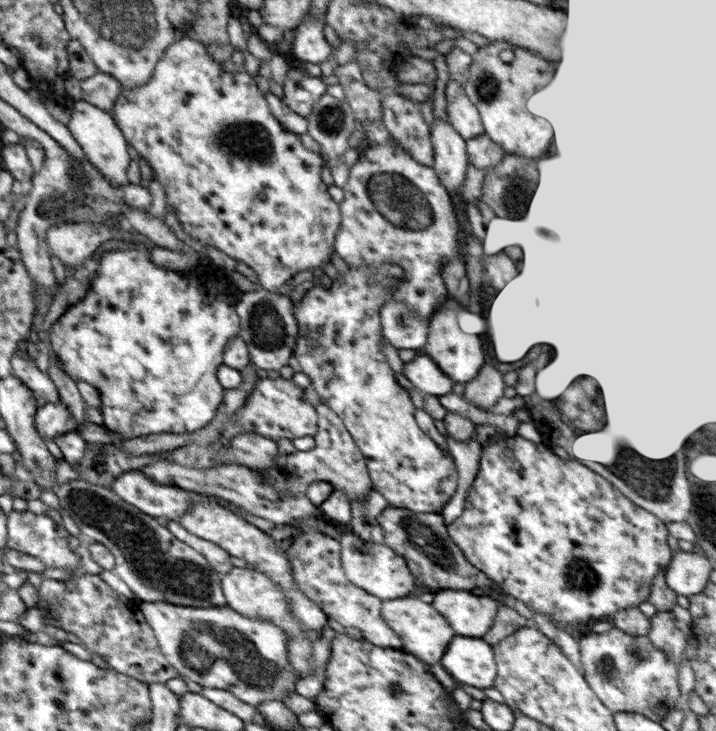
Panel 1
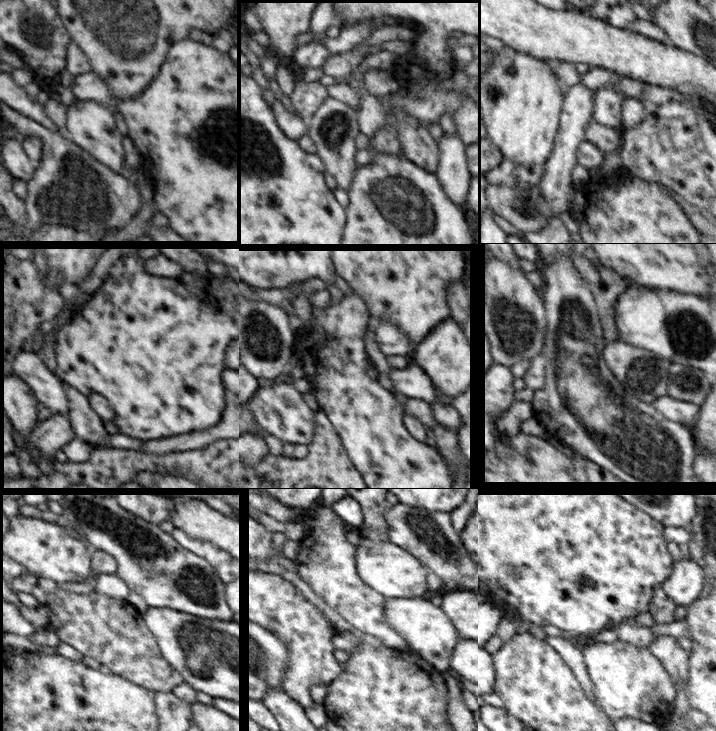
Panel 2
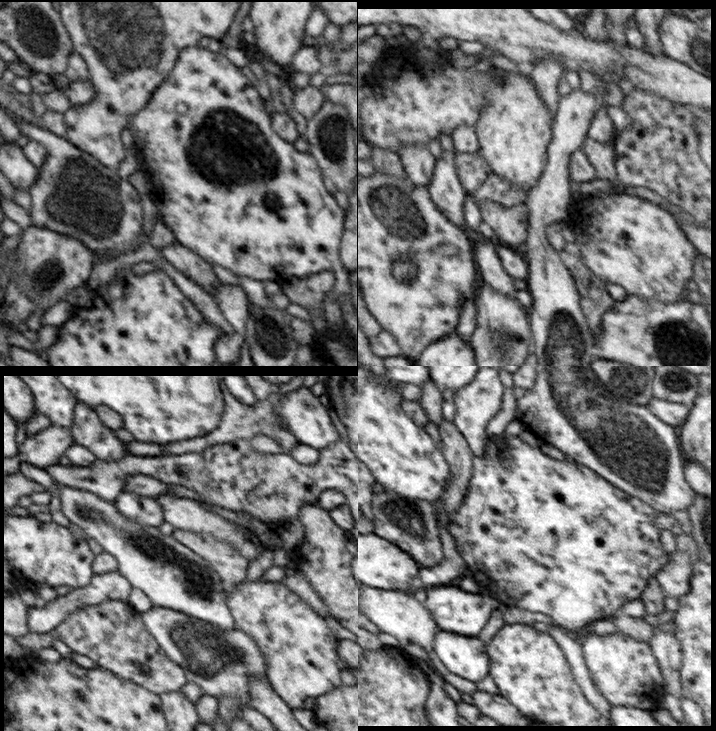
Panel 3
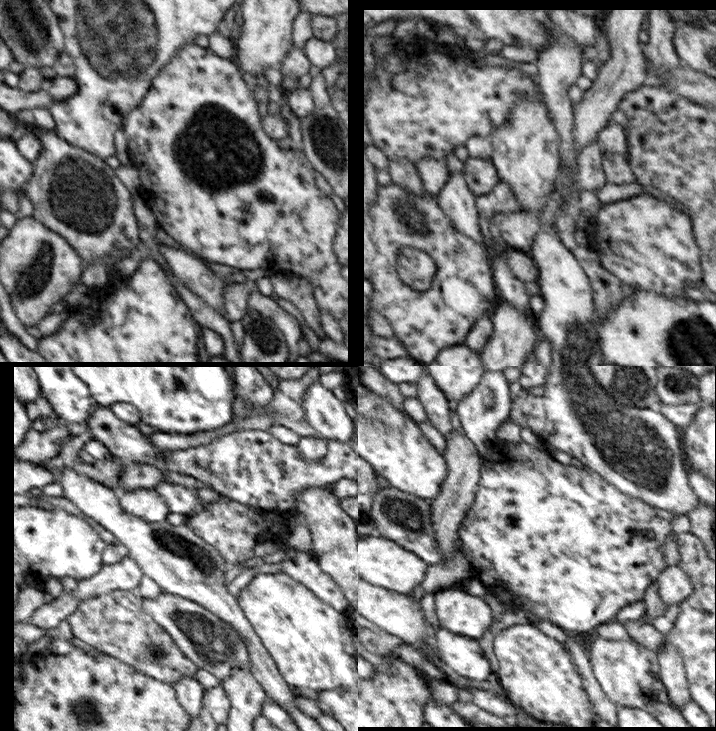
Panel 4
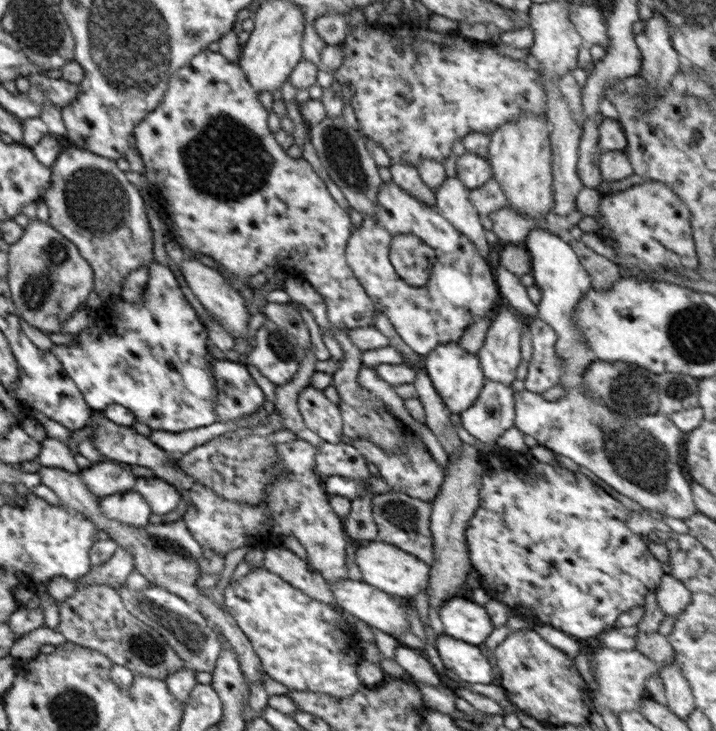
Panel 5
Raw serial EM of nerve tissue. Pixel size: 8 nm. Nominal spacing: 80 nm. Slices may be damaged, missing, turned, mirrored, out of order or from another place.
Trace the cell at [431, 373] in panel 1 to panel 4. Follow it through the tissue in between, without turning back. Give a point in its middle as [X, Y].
[398, 370]

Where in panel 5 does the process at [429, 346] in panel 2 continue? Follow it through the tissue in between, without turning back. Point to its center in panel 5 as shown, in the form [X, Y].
[457, 376]

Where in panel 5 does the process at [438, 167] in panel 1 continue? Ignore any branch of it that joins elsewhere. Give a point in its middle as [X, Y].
[452, 198]

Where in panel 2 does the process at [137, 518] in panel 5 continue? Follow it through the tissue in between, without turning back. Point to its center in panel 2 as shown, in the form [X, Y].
[154, 509]

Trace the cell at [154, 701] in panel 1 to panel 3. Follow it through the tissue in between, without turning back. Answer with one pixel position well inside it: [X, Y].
[183, 719]

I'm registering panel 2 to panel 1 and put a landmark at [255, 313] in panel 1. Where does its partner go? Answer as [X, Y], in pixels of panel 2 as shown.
[248, 320]

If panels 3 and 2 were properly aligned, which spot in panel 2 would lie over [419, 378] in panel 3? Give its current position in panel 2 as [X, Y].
[418, 390]

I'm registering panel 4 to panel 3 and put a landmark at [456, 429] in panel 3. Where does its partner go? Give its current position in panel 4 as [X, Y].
[460, 429]

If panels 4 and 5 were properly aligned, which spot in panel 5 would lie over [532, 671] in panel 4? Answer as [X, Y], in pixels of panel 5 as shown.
[534, 676]

